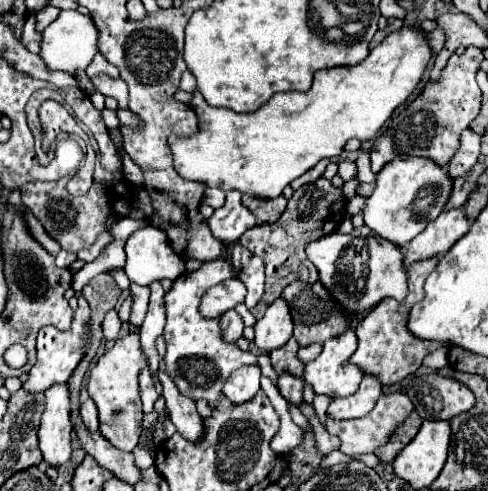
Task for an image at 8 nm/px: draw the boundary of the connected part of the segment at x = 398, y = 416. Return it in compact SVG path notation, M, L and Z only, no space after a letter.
M388 393L388 395L382 395L378 399L376 407L368 413L368 417L336 421L330 415L326 415L326 429L332 435L340 437L340 441L342 441L342 453L344 455L358 457L358 455L364 455L364 453L374 453L376 449L384 447L390 441L392 433L398 429L398 425L404 423L410 417L412 411L414 411L414 405L412 405L412 401L408 399L406 393Z

